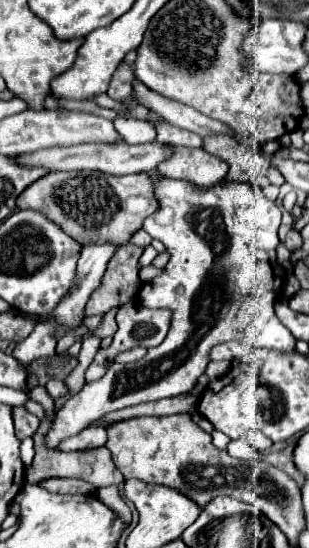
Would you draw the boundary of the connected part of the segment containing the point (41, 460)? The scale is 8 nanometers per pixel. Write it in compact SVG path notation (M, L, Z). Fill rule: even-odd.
M41 385L32 389L29 397L44 407L46 419L41 421L38 431L36 431L34 437L32 437L32 439L34 439L36 455L34 455L32 465L26 469L26 481L24 481L26 485L40 485L42 481L52 479L52 477L74 477L74 479L82 479L82 481L88 481L90 485L94 485L96 489L108 487L108 485L122 485L124 477L122 477L122 473L116 469L116 465L114 465L114 461L112 461L112 457L110 457L110 451L108 451L106 447L90 449L90 451L67 453L50 449L50 447L46 445L46 433L48 433L56 416L53 399L47 393L45 387Z

